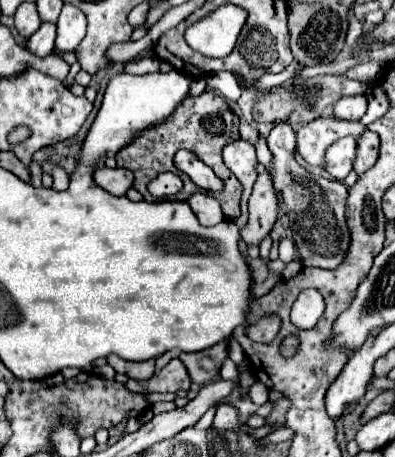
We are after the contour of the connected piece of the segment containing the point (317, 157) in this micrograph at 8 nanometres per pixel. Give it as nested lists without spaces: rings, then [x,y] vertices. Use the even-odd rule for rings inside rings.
[[[324,116],[304,124],[296,132],[296,152],[312,166],[320,166],[324,160],[326,148],[344,136],[360,136],[364,126],[360,122],[336,120],[332,116]]]

